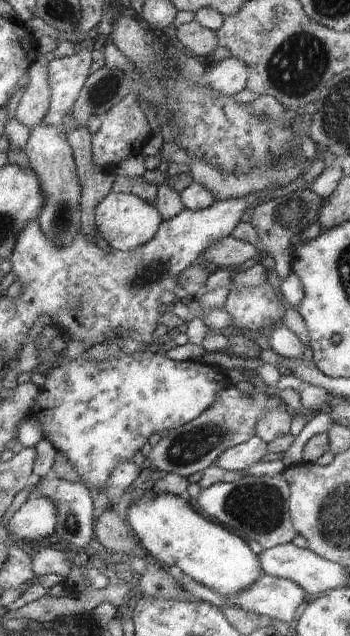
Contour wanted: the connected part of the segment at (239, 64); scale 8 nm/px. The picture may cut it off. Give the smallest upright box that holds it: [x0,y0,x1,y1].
[207,56,251,96]

